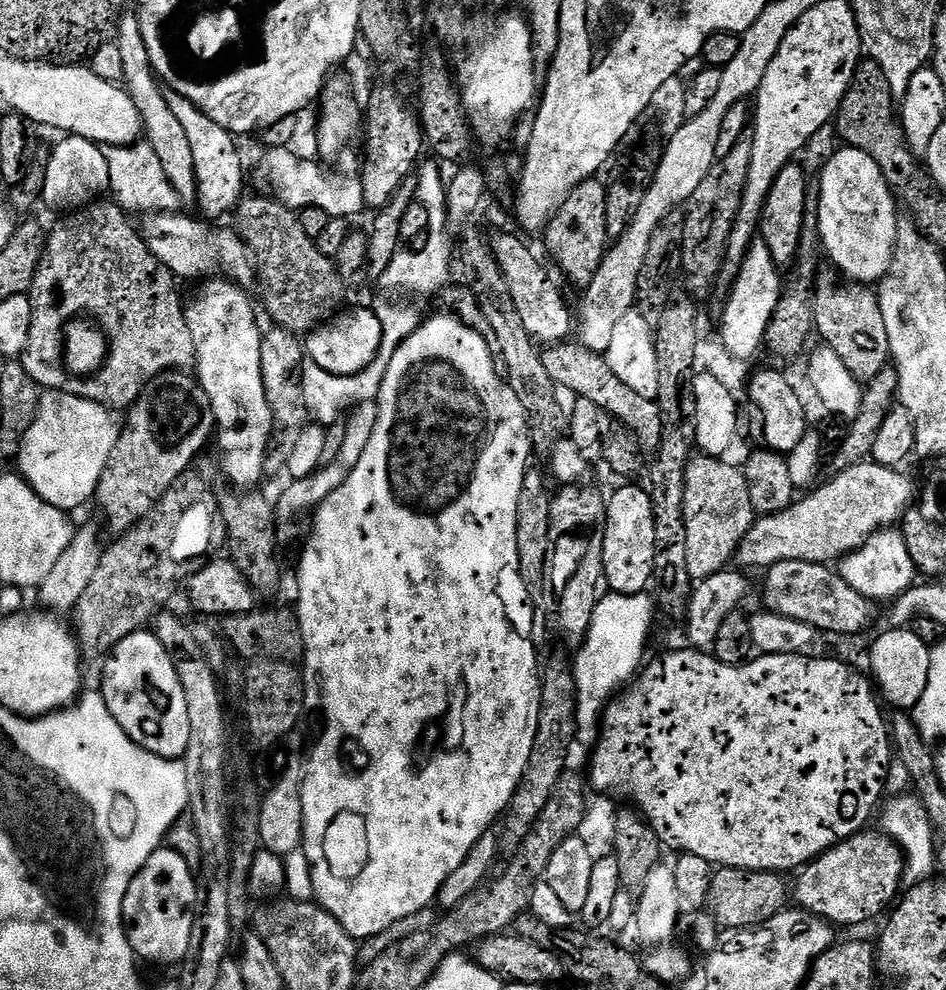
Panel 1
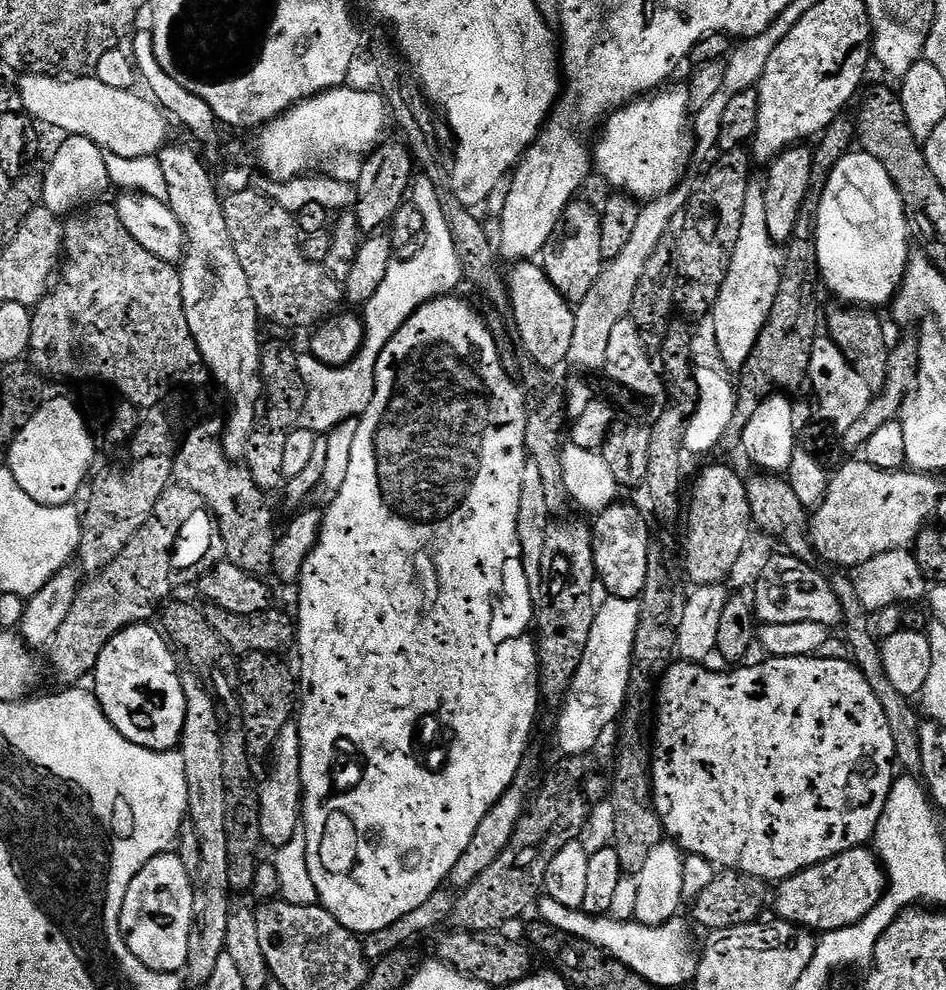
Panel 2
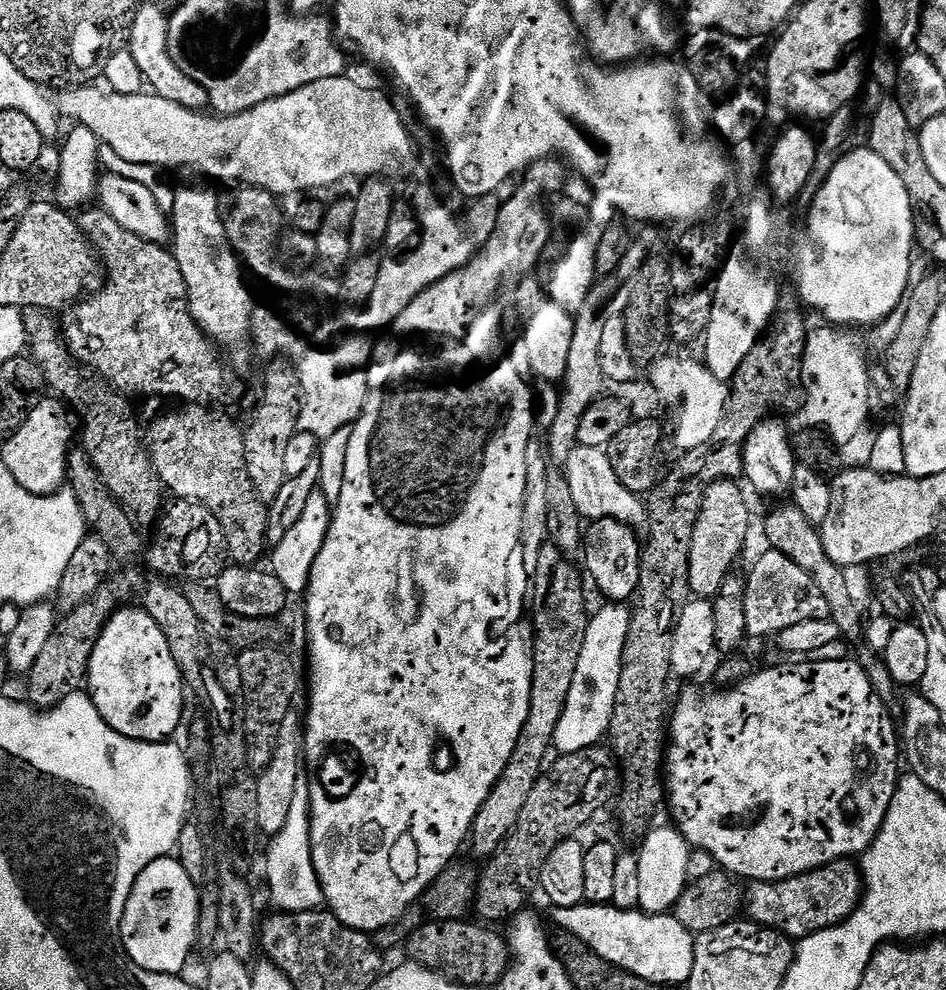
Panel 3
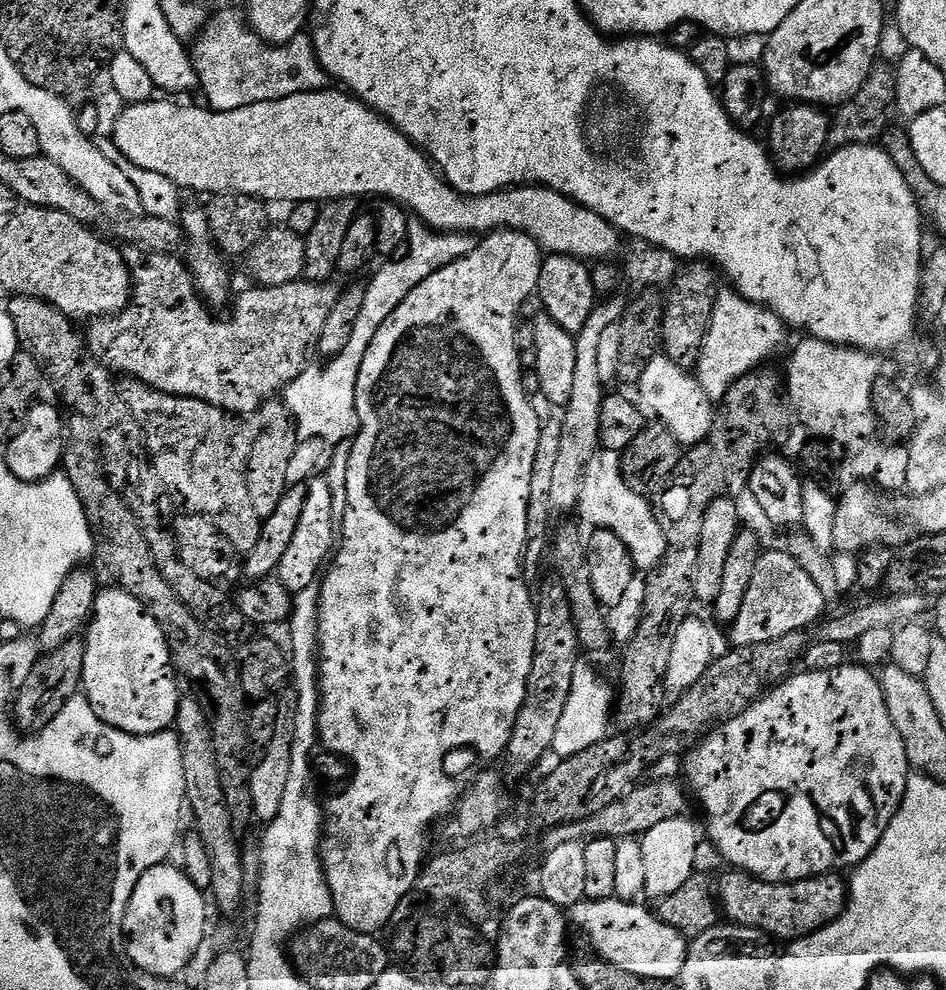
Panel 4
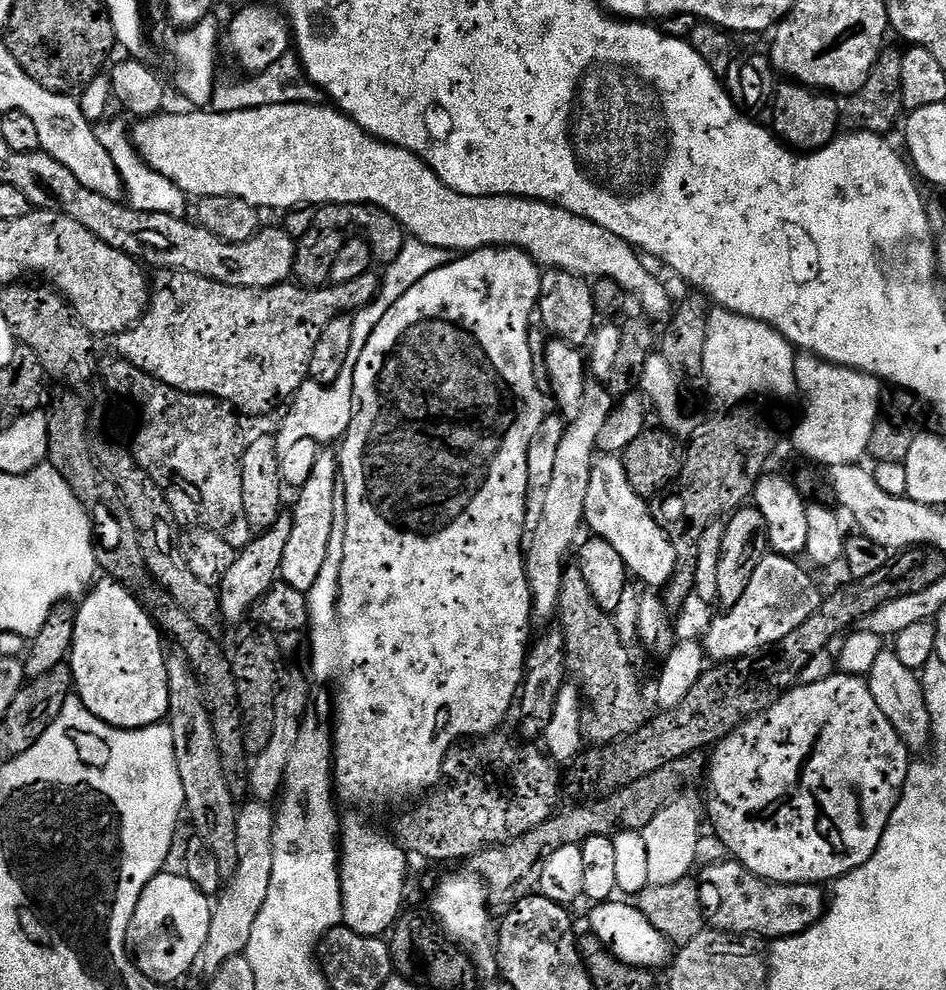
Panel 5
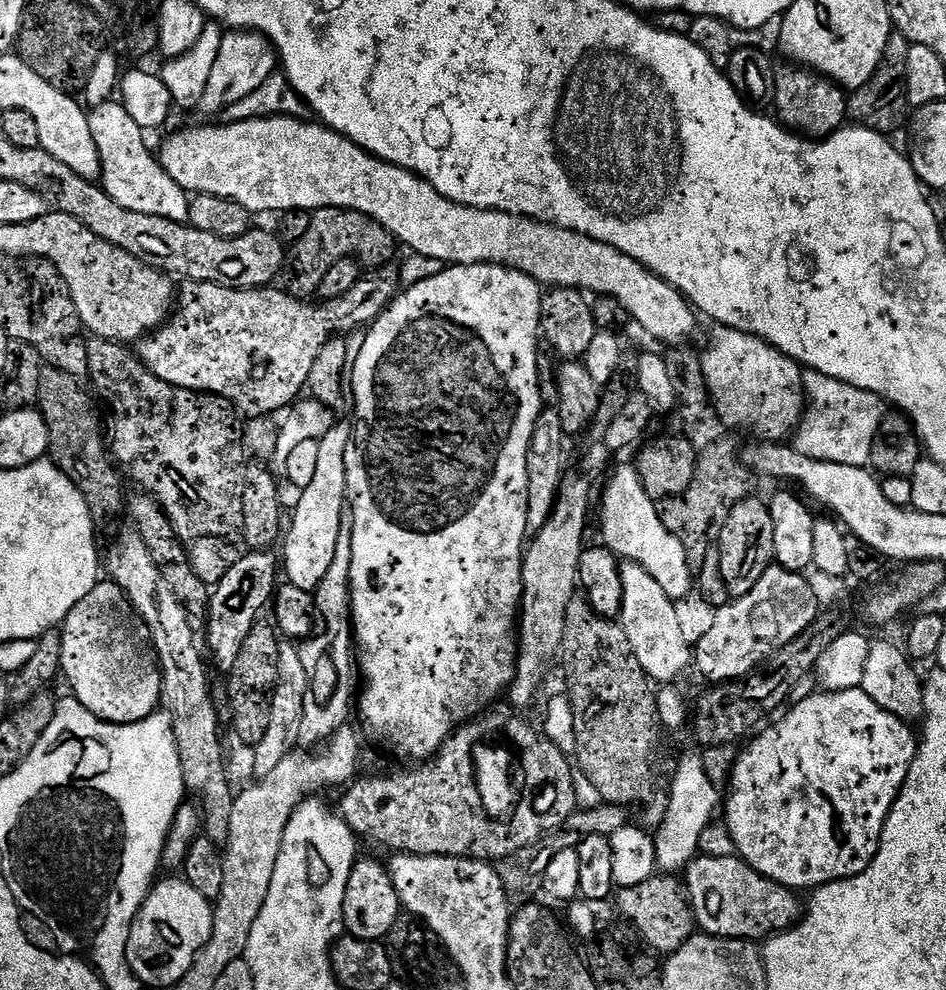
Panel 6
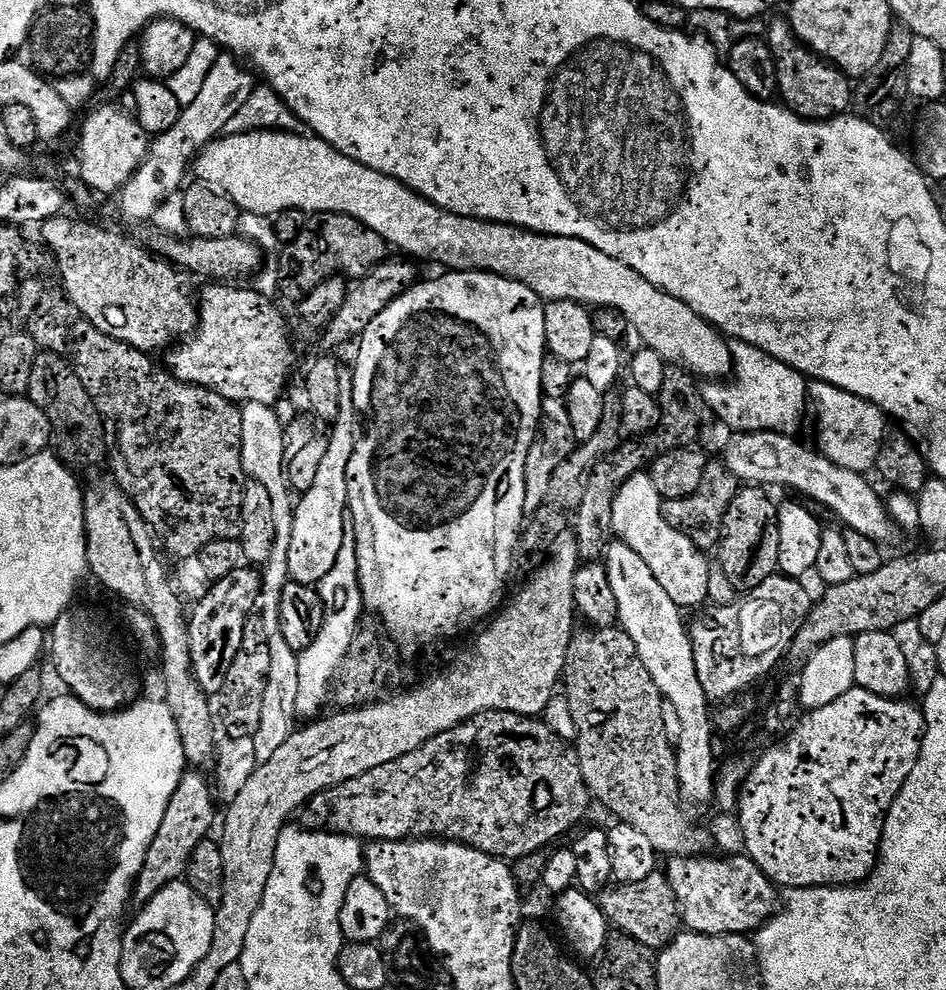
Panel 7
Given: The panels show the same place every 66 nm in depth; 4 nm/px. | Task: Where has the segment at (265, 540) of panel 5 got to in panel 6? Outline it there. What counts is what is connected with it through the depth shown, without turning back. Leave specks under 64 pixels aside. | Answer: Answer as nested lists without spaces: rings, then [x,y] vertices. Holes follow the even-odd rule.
[[[250,550],[243,553],[236,565],[230,569],[230,574],[226,574],[226,578],[222,578],[222,582],[215,585],[214,591],[211,593],[206,617],[206,623],[208,623],[208,648],[206,644],[206,652],[210,657],[211,663],[213,660],[224,671],[224,674],[230,674],[234,670],[234,661],[237,660],[238,654],[242,654],[242,646],[246,642],[250,630],[256,624],[261,613],[263,613],[260,611],[267,604],[269,607],[273,603],[278,587],[276,572],[278,576],[278,567],[280,564],[277,555],[275,558],[273,554],[274,552],[270,550]]]

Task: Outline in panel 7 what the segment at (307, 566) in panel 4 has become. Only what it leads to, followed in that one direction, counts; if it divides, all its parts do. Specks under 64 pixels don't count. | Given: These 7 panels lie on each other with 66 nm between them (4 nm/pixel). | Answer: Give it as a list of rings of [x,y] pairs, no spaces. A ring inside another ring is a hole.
[[[341,371],[342,378],[342,410],[338,410],[338,418],[330,425],[326,439],[326,455],[322,457],[322,467],[314,478],[314,486],[306,490],[295,501],[294,526],[291,531],[290,552],[288,562],[289,579],[300,585],[319,585],[322,578],[330,574],[338,553],[342,551],[342,538],[345,533],[345,518],[348,510],[348,467],[350,458],[354,458],[356,442],[362,432],[362,417],[356,411],[356,403],[352,397],[351,371]]]

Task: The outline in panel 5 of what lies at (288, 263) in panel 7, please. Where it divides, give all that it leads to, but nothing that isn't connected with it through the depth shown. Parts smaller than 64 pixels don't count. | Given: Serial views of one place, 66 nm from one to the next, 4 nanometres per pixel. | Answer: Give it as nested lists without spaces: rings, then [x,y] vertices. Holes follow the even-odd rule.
[[[326,204],[316,208],[316,217],[314,223],[310,225],[310,231],[305,236],[299,237],[296,246],[296,261],[292,275],[303,287],[318,288],[325,283],[330,274],[331,261],[336,257],[336,251],[344,245],[346,237],[356,230],[354,228],[358,212],[364,216],[376,215],[380,219],[362,229],[362,235],[372,251],[373,261],[377,265],[387,266],[398,258],[403,250],[406,233],[404,227],[389,212],[372,204]]]

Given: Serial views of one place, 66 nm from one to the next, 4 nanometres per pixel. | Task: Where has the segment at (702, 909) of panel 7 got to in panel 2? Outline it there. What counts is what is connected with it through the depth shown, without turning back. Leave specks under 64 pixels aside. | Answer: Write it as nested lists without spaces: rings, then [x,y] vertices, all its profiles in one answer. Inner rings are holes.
[[[851,848],[779,881],[780,889],[774,892],[775,915],[787,924],[798,924],[816,934],[842,930],[866,918],[886,891],[886,869],[879,855],[870,849]]]

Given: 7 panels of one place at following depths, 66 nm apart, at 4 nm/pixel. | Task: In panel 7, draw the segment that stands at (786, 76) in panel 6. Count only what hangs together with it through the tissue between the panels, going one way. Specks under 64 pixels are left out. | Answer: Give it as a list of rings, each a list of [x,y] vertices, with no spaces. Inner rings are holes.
[[[787,19],[772,20],[767,25],[766,43],[774,58],[779,99],[783,107],[789,108],[795,116],[801,116],[804,120],[833,120],[853,107],[853,81],[802,43]]]

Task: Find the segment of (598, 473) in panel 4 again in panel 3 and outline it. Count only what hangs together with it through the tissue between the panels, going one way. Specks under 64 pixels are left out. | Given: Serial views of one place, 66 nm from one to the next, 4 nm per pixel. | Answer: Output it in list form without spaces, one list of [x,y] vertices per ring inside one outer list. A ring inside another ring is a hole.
[[[576,446],[568,456],[568,464],[570,468],[567,468],[566,475],[570,482],[570,494],[574,494],[574,502],[585,521],[617,520],[633,530],[643,529],[647,525],[648,509],[645,501],[618,482],[612,457],[605,449]]]

